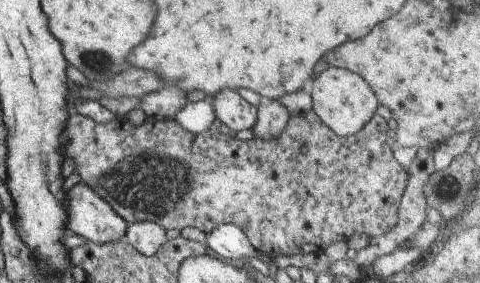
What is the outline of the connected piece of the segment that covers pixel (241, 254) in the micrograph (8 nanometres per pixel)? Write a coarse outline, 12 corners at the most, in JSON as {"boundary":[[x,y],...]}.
{"boundary":[[220,224],[206,234],[222,259],[258,265],[242,228]]}

